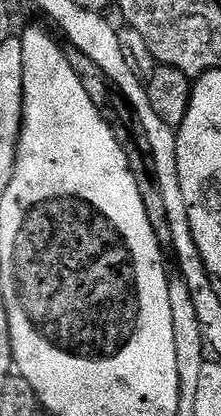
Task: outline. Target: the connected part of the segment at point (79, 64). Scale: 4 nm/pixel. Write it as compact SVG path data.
M69 46L66 54L74 73L82 81L82 89L90 93L90 101L100 110L100 115L110 125L118 145L126 153L126 161L134 173L134 181L138 185L138 193L142 193L142 205L146 205L146 213L150 217L150 225L156 231L156 238L161 241L168 241L172 238L170 221L166 215L166 201L162 201L162 185L158 183L156 170L154 169L154 153L150 149L150 141L146 133L140 128L140 122L136 120L136 113L129 107L124 96L120 94L120 88L113 83L112 78L98 66L93 59L86 57L77 47Z

